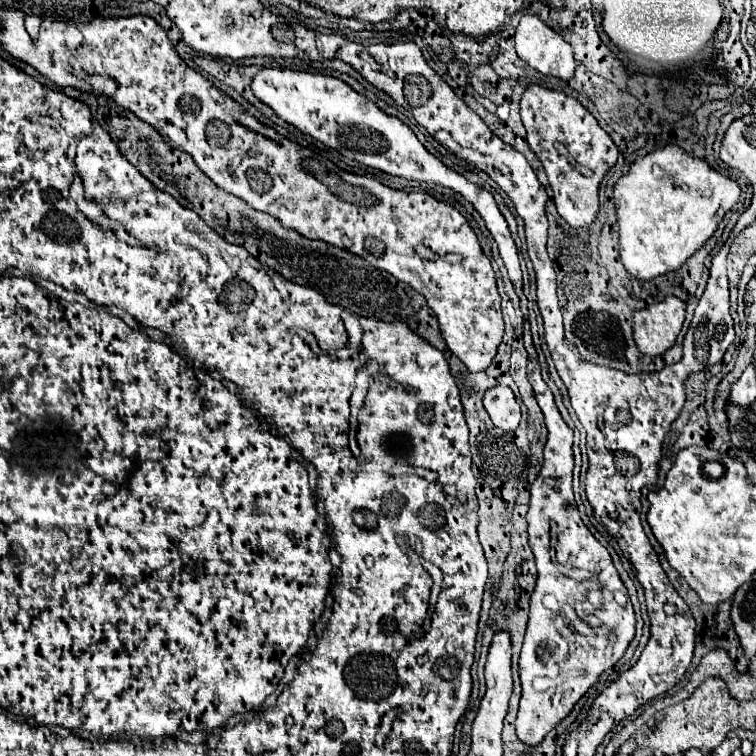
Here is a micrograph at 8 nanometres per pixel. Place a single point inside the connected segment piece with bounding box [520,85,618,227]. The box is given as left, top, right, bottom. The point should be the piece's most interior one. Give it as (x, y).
(575, 162)

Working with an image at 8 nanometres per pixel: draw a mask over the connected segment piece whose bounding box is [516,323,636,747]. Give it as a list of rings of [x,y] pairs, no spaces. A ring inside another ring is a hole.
[[[528,323],[524,325],[524,345],[528,351],[528,379],[548,427],[544,465],[530,487],[532,497],[526,515],[538,581],[530,597],[530,619],[518,667],[522,699],[516,717],[516,735],[524,745],[534,747],[572,711],[600,673],[618,663],[634,637],[636,617],[610,553],[594,539],[578,515],[572,490],[574,433],[564,423],[552,391],[542,381]]]

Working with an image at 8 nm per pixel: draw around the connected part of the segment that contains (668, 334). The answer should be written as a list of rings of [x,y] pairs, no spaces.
[[[666,297],[662,303],[634,311],[632,333],[640,353],[656,357],[668,351],[682,329],[684,303],[676,297]]]

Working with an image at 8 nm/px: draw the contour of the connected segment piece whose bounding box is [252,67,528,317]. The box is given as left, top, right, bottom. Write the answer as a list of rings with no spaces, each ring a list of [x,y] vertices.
[[[266,67],[260,69],[252,79],[252,91],[254,95],[272,111],[284,119],[286,123],[294,125],[304,135],[310,135],[318,139],[320,143],[336,149],[344,157],[350,157],[354,161],[360,161],[368,167],[376,167],[388,175],[414,179],[414,181],[436,181],[440,185],[452,187],[462,197],[466,197],[474,209],[482,215],[486,221],[488,231],[492,233],[494,241],[498,243],[500,255],[506,263],[510,281],[514,283],[514,289],[520,297],[522,313],[528,317],[526,309],[526,297],[522,291],[522,271],[518,261],[518,251],[514,245],[514,239],[510,235],[508,223],[504,215],[500,213],[494,197],[484,187],[470,183],[460,173],[446,167],[440,159],[436,159],[432,153],[426,151],[426,147],[418,141],[418,137],[410,131],[408,125],[404,125],[400,119],[386,115],[380,111],[372,101],[356,93],[352,87],[348,87],[342,79],[336,79],[332,75],[320,75],[320,73],[308,73],[308,71],[294,71],[294,69],[274,69]]]

